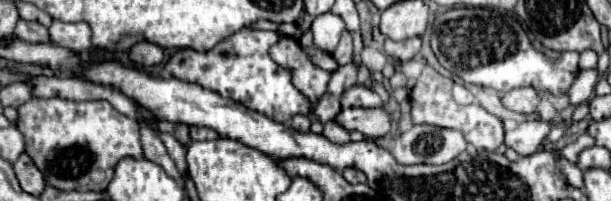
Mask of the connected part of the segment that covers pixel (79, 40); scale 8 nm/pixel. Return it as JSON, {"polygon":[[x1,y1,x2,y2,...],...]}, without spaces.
{"polygon":[[54,21,48,31,50,31,50,39,60,47,66,47,76,53,84,53,92,49,92,43,90,43,92,33,90,33,88,23]]}

